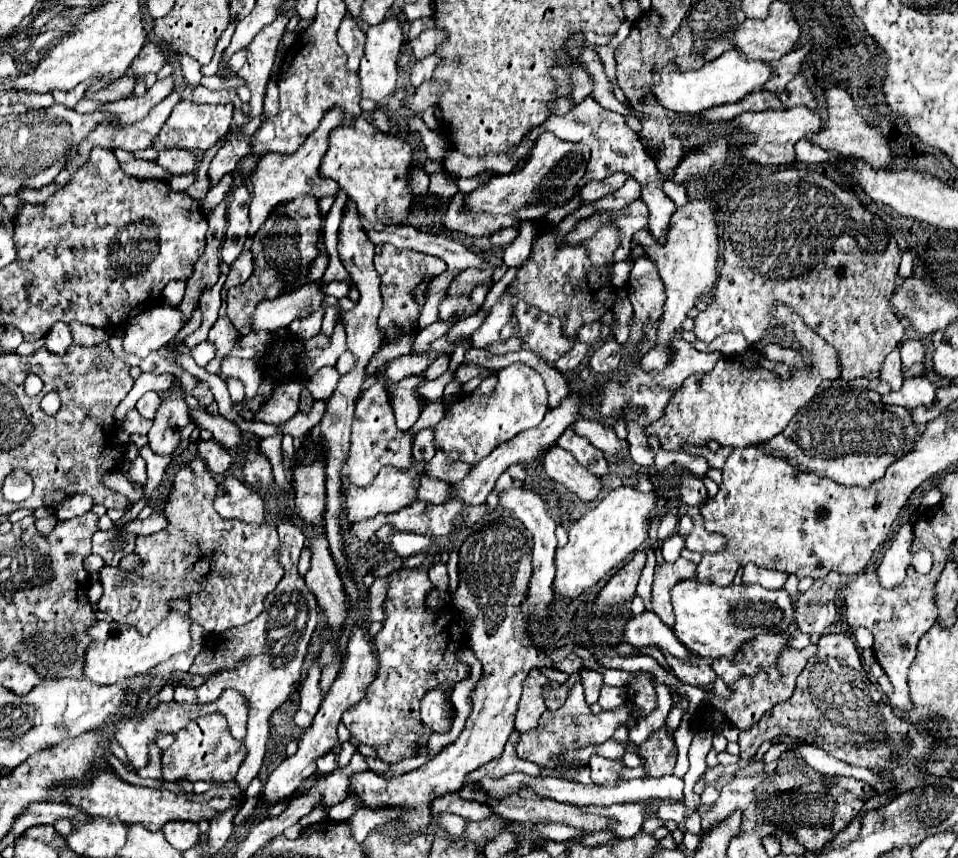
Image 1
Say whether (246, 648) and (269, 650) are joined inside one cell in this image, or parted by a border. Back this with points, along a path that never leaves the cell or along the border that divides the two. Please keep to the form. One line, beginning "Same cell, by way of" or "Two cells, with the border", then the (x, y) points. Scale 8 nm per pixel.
Same cell, by way of (257, 650)

